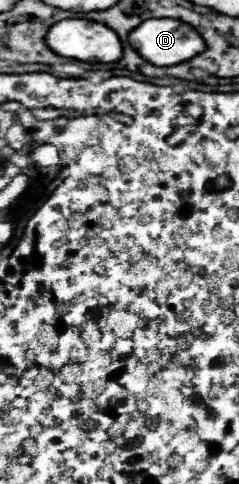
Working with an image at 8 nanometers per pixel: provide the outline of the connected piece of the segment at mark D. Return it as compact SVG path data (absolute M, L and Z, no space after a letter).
M150 18L138 26L138 30L130 32L130 44L134 50L154 66L176 66L188 62L190 58L202 54L206 50L204 38L186 22L172 20L172 18Z

